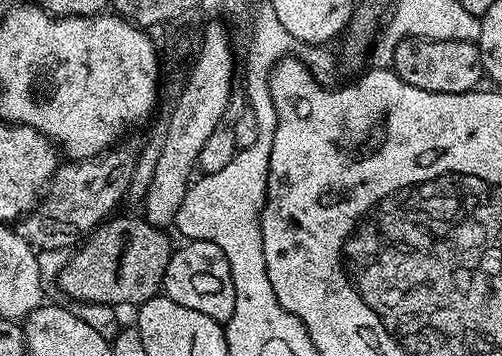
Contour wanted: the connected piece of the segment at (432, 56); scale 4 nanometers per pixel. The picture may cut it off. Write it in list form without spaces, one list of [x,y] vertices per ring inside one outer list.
[[[409,36],[394,50],[391,67],[396,75],[418,90],[438,94],[475,92],[485,79],[479,43],[470,40],[428,40],[425,36]]]

